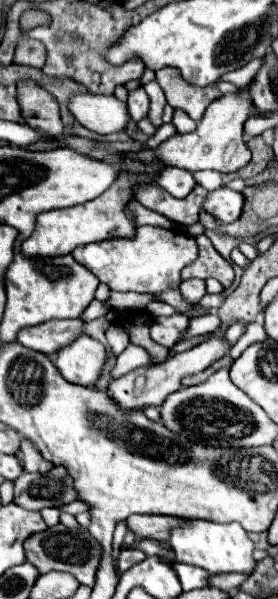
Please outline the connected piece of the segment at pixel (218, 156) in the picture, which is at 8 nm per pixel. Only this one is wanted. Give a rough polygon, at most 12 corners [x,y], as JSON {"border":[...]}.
{"border":[[249,90],[213,100],[191,134],[129,152],[189,172],[231,174],[251,160]]}

